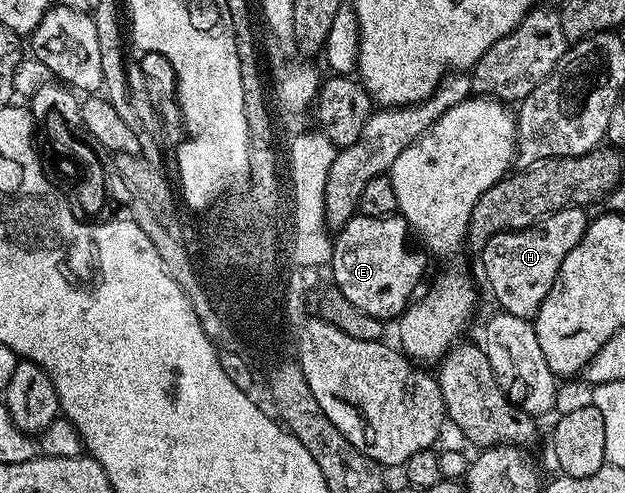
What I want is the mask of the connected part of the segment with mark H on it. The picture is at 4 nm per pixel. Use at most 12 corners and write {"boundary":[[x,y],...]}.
{"boundary":[[581,207],[480,248],[501,310],[533,320],[588,222]]}

